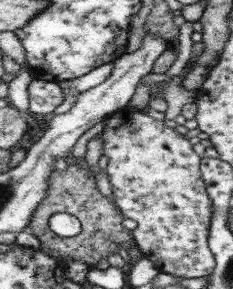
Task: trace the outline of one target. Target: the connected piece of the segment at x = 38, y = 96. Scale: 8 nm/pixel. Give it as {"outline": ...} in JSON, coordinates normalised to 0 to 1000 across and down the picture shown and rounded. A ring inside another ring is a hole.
{"outline":[[[155,273],[129,294],[124,315],[133,318],[133,374],[124,388],[223,394],[283,346],[275,304],[240,280]]]}

